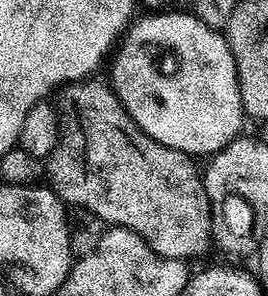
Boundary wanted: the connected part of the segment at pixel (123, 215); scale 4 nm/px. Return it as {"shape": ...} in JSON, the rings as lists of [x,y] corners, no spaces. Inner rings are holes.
{"shape":[[[84,79],[76,81],[64,88],[58,94],[58,108],[61,110],[61,147],[56,148],[55,152],[45,161],[45,173],[49,178],[50,188],[54,189],[59,194],[68,206],[74,207],[76,210],[92,213],[97,215],[108,226],[116,229],[128,229],[137,235],[141,235],[141,239],[145,239],[145,243],[154,253],[169,259],[177,259],[178,261],[190,262],[191,257],[203,257],[213,248],[212,236],[212,214],[209,198],[206,197],[205,187],[203,186],[203,175],[200,166],[195,166],[192,154],[182,153],[173,147],[165,147],[165,143],[157,143],[157,139],[153,139],[149,135],[145,135],[145,131],[141,131],[141,127],[137,127],[137,123],[133,123],[133,119],[129,115],[129,111],[125,111],[125,107],[121,103],[119,96],[115,94],[115,90],[110,84],[103,85],[99,79]]]}

